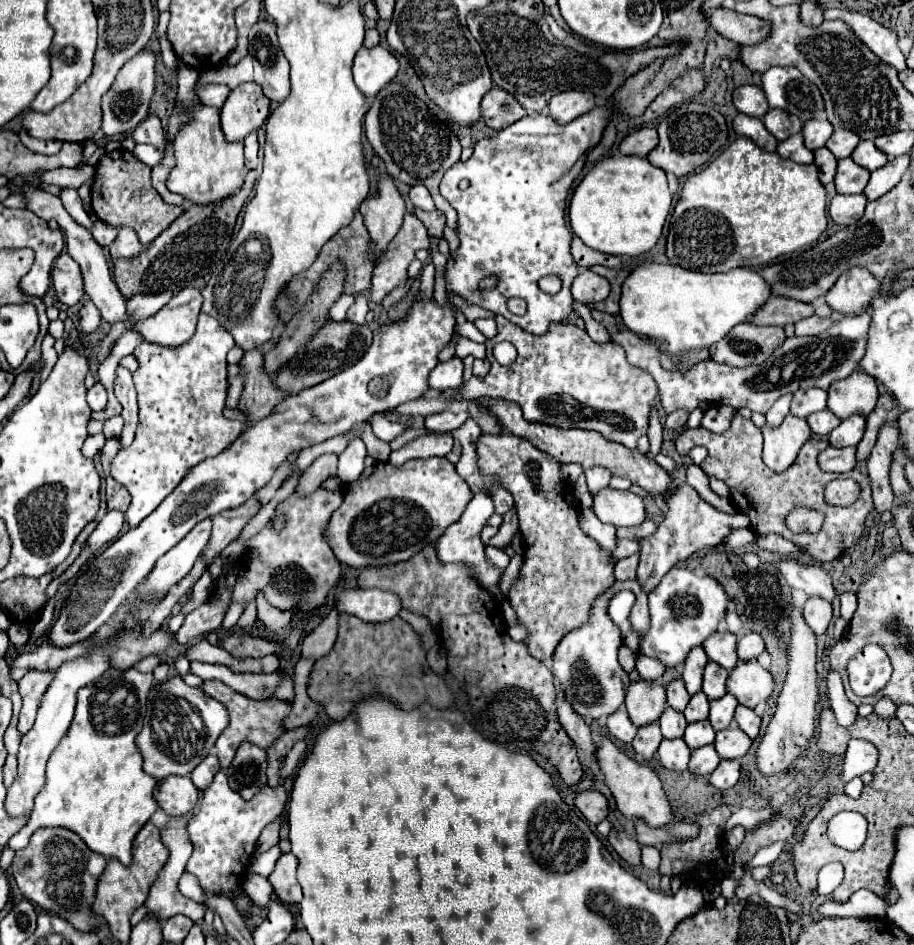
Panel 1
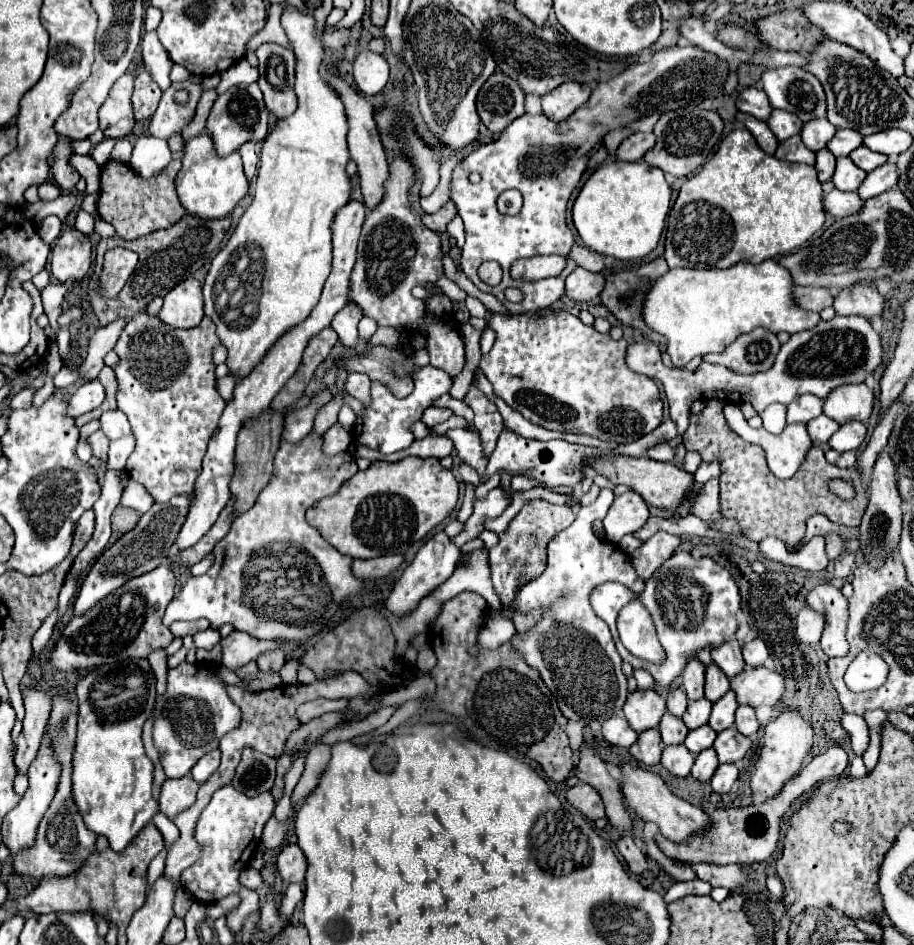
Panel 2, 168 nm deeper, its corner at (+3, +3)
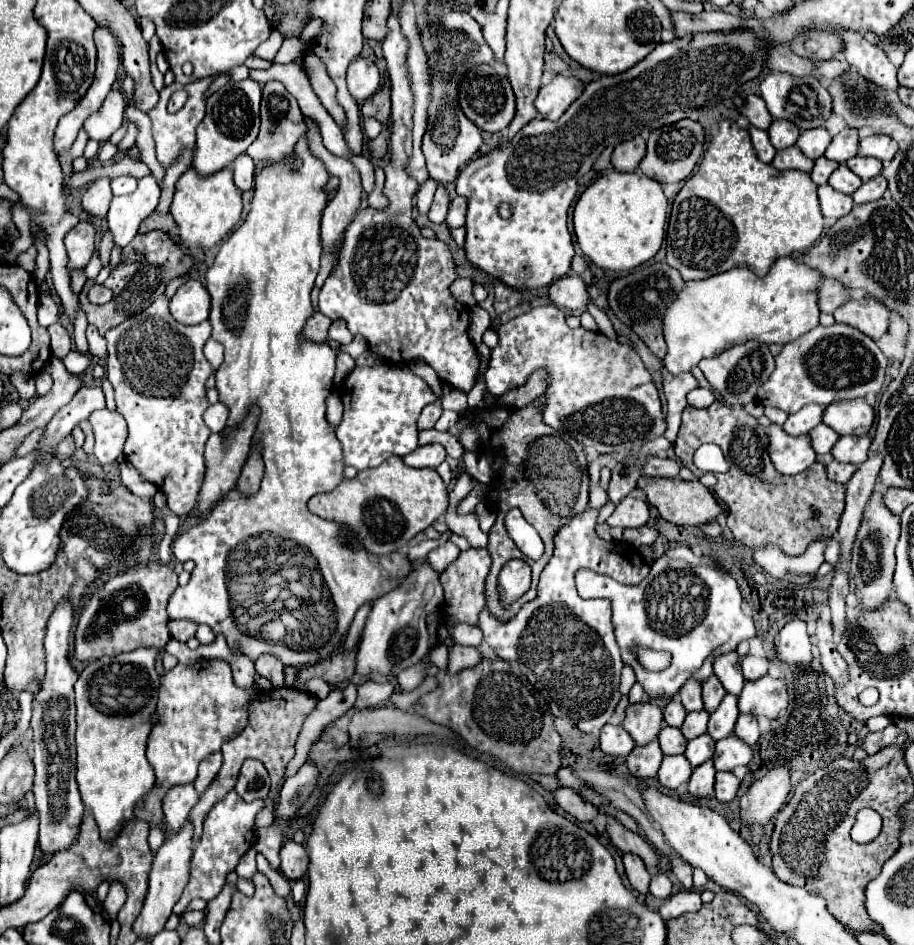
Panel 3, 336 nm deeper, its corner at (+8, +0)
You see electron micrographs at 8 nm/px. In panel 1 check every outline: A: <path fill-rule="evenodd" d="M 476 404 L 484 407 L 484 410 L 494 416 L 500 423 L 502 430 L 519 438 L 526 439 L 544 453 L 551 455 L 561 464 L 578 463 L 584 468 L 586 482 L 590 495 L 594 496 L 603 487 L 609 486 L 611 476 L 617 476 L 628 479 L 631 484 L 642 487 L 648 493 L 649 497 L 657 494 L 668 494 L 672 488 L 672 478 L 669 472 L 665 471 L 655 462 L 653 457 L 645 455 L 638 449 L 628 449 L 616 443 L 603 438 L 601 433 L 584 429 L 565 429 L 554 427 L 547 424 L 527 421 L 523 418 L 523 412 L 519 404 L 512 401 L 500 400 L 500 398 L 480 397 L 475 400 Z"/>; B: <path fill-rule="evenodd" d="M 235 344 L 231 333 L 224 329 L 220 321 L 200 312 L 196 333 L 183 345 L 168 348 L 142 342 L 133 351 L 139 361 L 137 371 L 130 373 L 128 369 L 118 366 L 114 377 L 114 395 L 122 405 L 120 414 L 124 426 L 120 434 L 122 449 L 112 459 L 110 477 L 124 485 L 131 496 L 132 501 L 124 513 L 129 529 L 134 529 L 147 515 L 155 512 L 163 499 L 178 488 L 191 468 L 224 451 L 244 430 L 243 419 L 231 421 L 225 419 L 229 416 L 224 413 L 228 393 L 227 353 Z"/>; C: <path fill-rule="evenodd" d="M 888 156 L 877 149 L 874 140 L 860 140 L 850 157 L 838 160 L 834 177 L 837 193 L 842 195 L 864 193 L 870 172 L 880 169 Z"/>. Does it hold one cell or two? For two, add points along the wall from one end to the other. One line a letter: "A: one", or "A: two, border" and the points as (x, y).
A: two, border (584, 470), (594, 465), (600, 465), (605, 467), (612, 475)
B: two, border (132, 373), (131, 379), (137, 402), (137, 423), (132, 440), (122, 448)
C: two, border (850, 158), (860, 166), (869, 172)

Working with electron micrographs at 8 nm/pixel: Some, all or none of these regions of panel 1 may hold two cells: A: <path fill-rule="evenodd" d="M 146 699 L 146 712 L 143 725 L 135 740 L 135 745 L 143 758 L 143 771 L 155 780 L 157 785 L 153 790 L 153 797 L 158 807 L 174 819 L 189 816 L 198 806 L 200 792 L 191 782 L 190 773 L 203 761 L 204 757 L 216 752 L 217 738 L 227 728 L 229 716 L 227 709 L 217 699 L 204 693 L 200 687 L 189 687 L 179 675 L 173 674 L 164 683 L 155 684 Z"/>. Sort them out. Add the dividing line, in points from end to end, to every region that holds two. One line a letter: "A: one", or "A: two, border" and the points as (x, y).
A: two, border (189, 776), (170, 774), (158, 780)

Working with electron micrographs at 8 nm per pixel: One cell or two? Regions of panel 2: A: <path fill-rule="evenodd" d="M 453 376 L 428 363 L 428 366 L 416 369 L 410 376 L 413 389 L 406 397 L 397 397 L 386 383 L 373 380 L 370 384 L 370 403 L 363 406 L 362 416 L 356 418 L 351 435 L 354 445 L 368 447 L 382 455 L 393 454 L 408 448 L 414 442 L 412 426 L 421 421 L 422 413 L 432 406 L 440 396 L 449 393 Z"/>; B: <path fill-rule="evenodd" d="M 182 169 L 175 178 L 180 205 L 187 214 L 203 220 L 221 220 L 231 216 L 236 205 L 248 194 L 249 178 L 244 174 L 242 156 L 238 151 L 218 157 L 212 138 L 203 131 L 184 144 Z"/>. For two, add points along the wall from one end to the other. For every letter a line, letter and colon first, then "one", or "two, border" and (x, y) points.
A: one
B: one

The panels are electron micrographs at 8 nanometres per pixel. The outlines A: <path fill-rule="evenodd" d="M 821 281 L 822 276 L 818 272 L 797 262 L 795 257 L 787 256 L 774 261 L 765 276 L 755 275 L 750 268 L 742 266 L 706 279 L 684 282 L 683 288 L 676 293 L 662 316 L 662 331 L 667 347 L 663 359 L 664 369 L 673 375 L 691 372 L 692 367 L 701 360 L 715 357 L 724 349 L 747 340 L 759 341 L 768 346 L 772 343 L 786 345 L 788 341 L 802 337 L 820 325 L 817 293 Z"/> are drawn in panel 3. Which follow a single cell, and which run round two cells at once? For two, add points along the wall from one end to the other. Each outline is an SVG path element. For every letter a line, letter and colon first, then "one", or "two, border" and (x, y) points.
A: one

